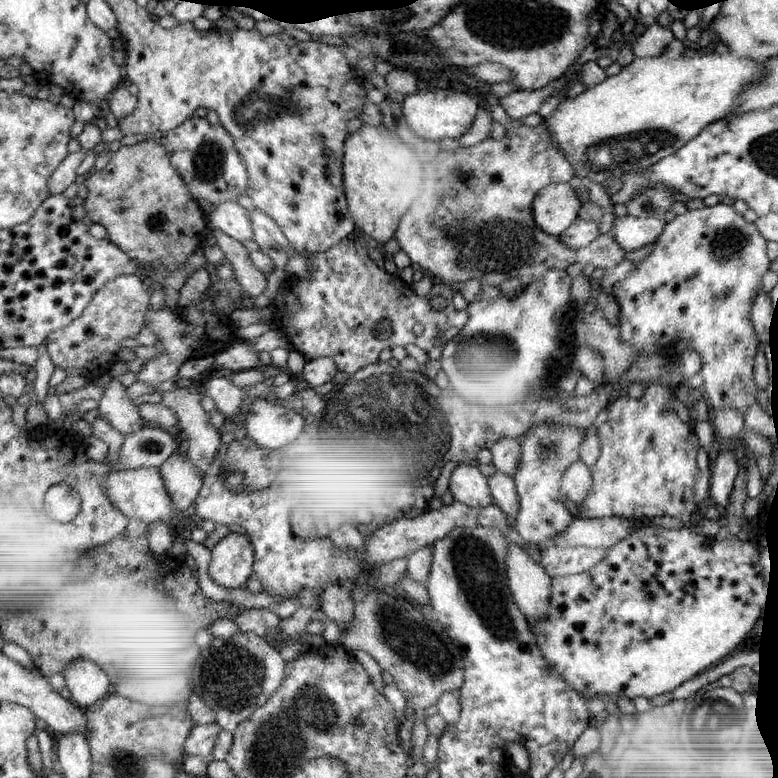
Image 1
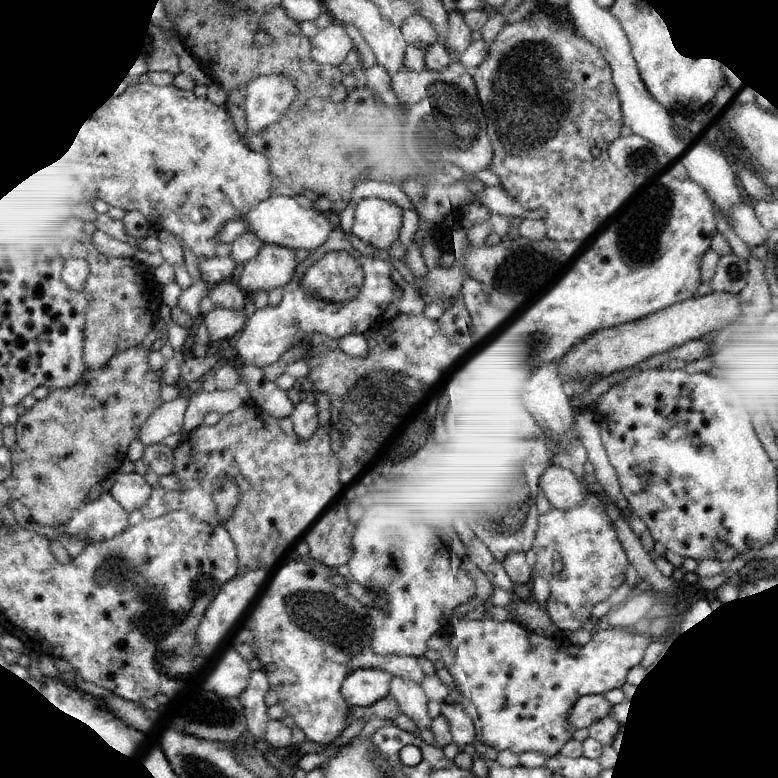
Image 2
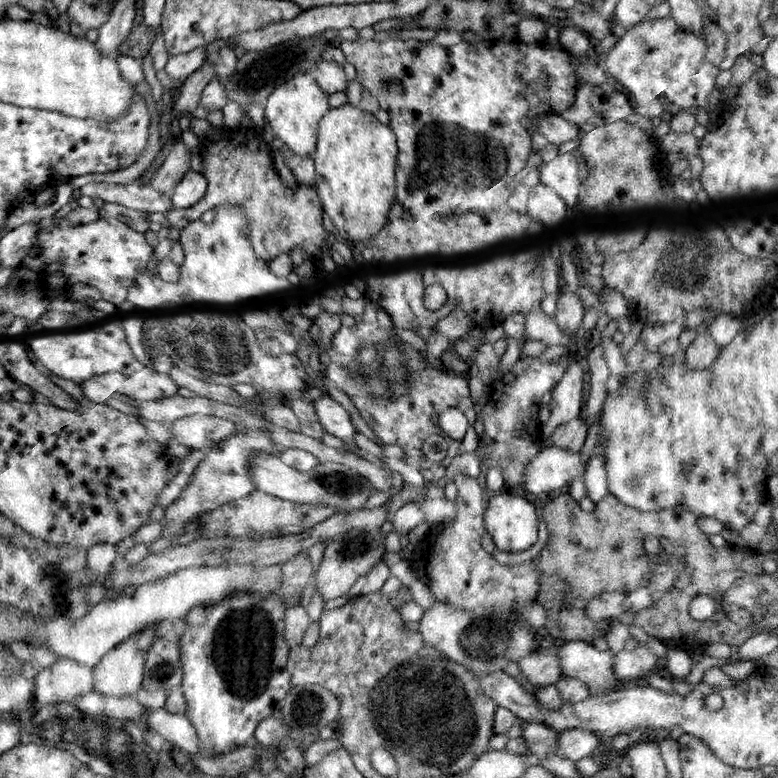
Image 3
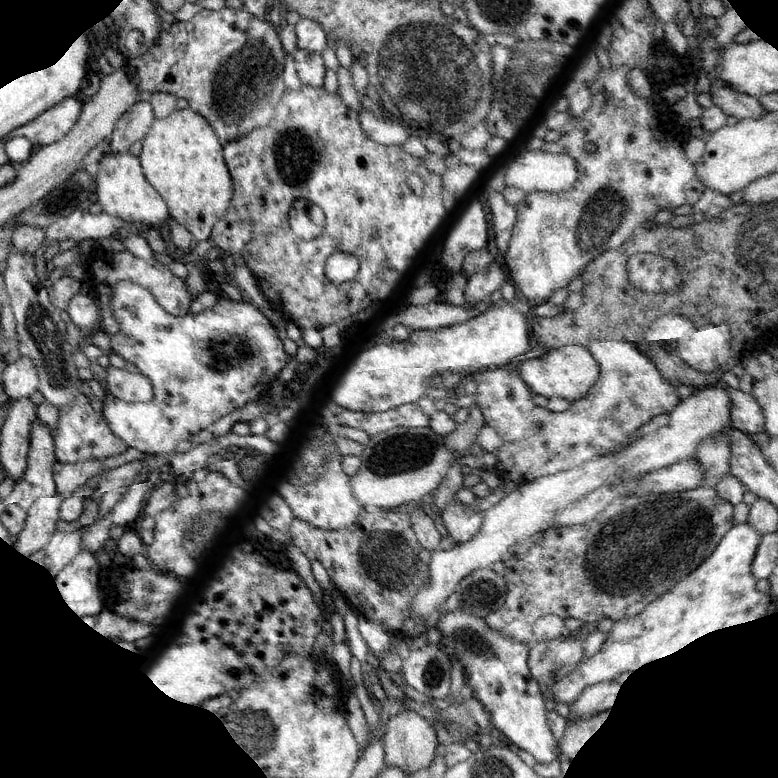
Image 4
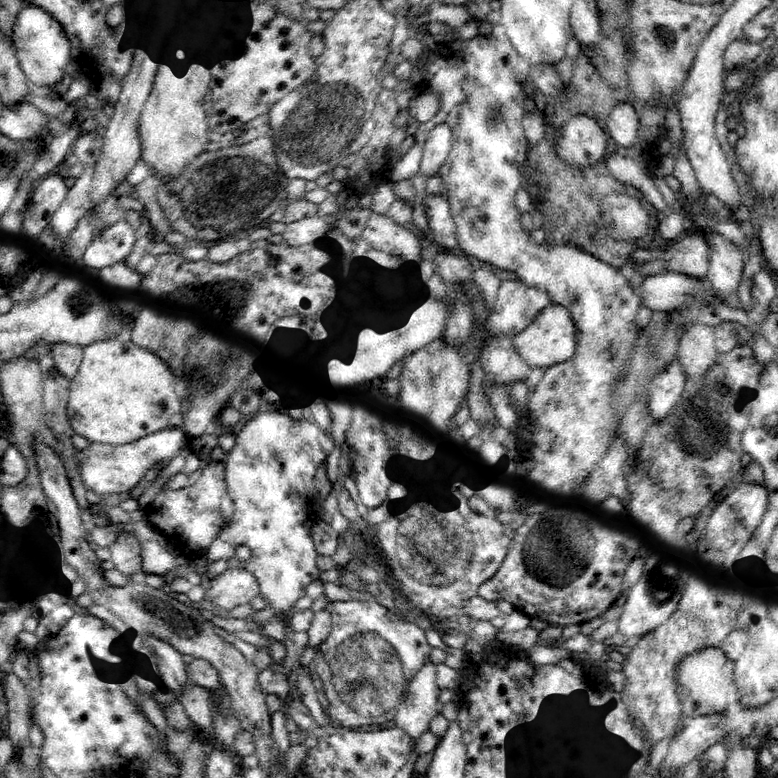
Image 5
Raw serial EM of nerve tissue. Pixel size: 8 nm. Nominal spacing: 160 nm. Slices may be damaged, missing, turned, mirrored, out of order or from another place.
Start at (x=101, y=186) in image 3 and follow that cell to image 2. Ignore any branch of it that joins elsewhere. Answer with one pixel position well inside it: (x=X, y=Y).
(x=409, y=694)

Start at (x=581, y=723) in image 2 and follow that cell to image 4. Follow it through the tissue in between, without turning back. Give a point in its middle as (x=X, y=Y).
(x=16, y=439)

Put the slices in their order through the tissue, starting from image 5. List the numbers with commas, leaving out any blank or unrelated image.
5, 4, 3, 2, 1

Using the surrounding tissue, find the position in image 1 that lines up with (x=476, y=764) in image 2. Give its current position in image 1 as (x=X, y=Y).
(x=690, y=204)

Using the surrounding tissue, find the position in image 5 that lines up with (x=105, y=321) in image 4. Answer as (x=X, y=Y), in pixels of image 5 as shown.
(x=182, y=558)

